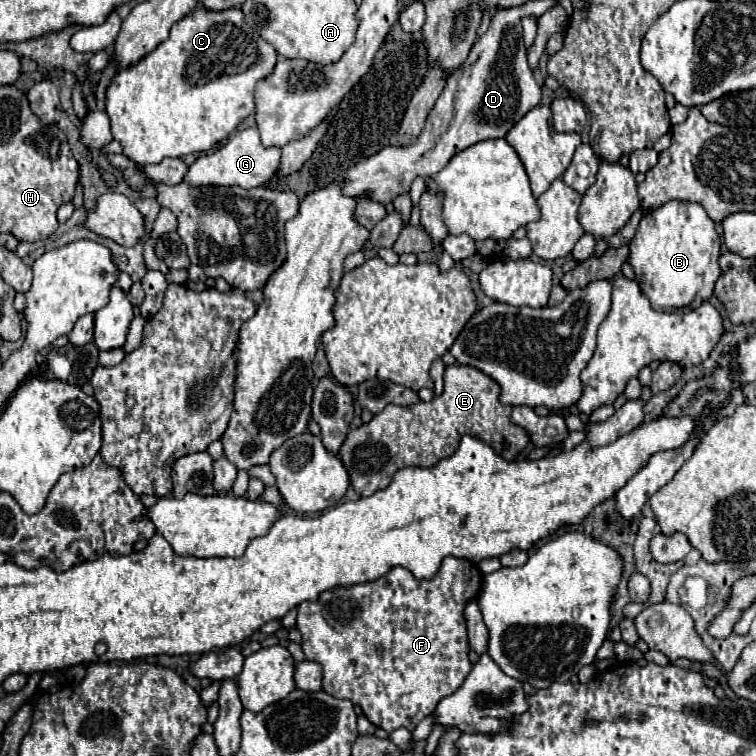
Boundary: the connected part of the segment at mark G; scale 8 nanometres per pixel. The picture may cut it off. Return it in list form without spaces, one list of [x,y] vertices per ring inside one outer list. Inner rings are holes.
[[[244,128],[236,132],[224,146],[220,146],[212,154],[200,154],[198,160],[188,166],[188,174],[184,182],[192,182],[192,186],[240,186],[240,188],[256,188],[270,182],[276,174],[280,162],[280,148],[264,148],[260,142],[258,128]]]

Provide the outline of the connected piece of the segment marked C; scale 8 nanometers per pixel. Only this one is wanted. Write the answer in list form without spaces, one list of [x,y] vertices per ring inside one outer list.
[[[198,6],[176,22],[170,36],[150,54],[128,68],[120,68],[112,78],[106,90],[106,114],[112,124],[112,136],[122,144],[124,154],[138,164],[160,164],[164,158],[208,152],[254,112],[254,86],[274,70],[276,62],[276,50],[244,22],[242,10],[228,8],[212,12]]]

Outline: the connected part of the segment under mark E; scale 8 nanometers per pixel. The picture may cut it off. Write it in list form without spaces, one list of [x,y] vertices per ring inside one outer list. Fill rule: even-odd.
[[[462,364],[448,366],[444,372],[444,392],[440,396],[410,406],[388,404],[368,424],[348,434],[338,454],[350,474],[352,488],[360,496],[370,496],[386,488],[400,468],[434,466],[458,450],[464,434],[488,442],[504,460],[514,460],[528,446],[530,438],[524,428],[510,422],[512,406],[500,404],[498,396],[500,386],[484,372]]]

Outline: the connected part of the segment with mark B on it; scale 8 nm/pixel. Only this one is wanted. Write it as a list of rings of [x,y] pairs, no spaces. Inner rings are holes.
[[[670,200],[648,210],[642,216],[628,248],[628,262],[636,272],[636,282],[656,312],[696,308],[712,296],[714,282],[720,276],[720,238],[714,222],[700,204]]]

